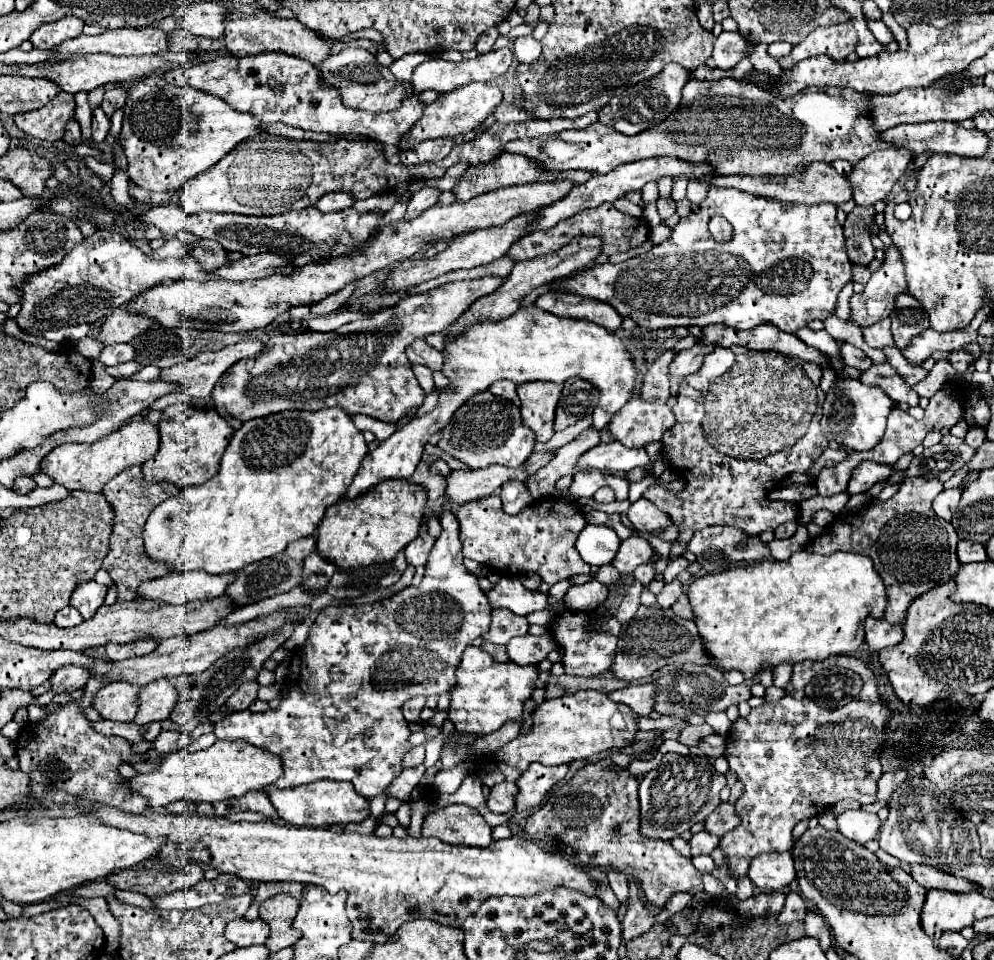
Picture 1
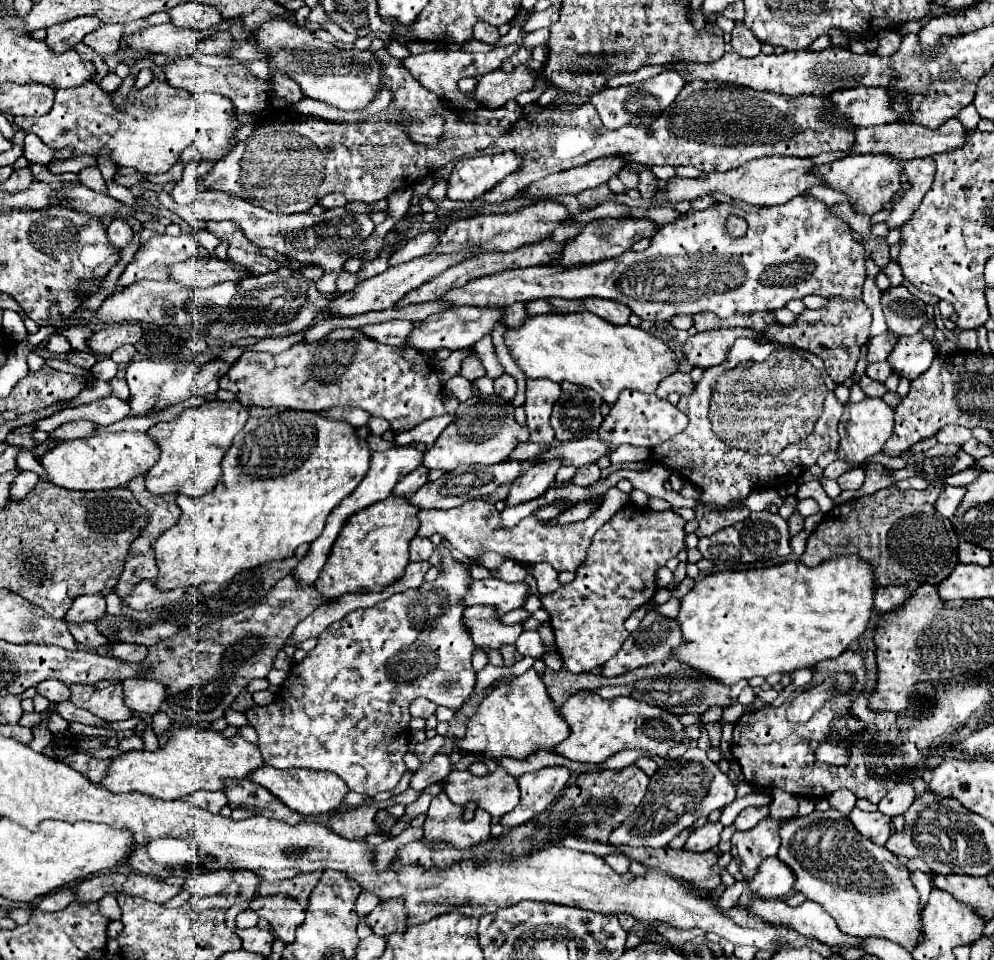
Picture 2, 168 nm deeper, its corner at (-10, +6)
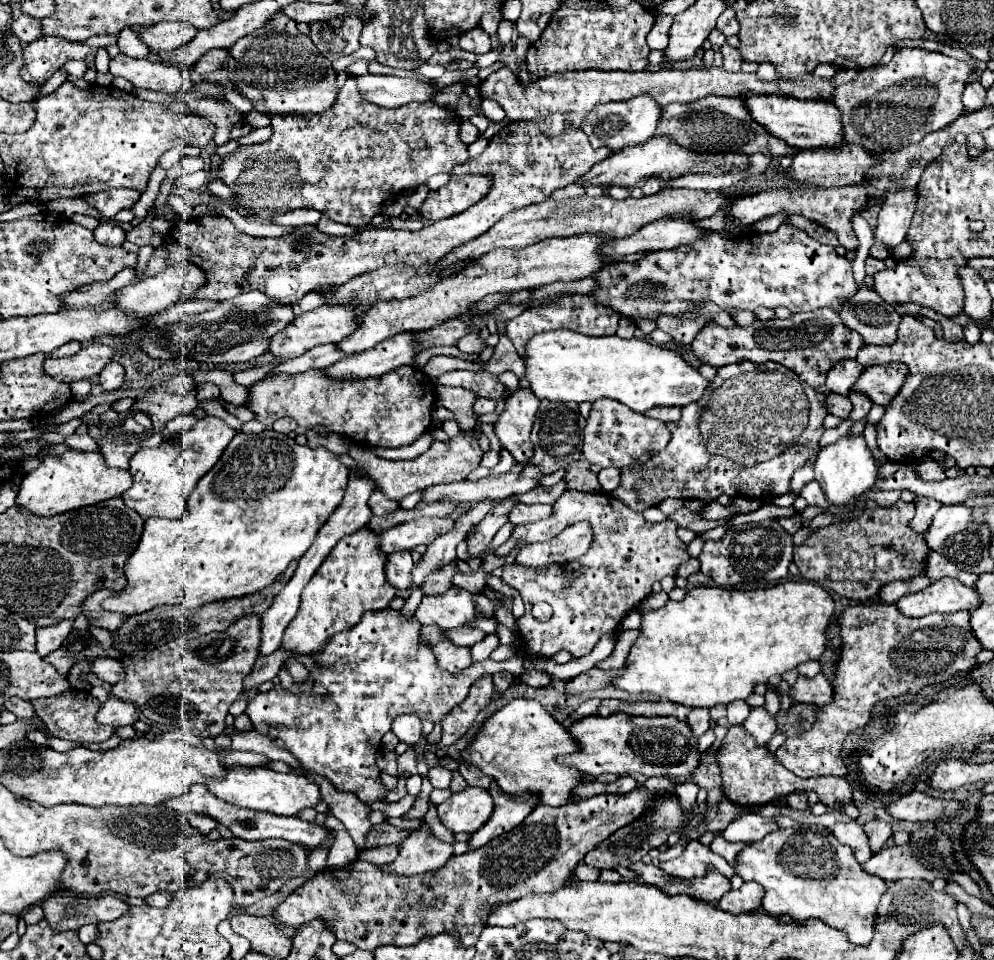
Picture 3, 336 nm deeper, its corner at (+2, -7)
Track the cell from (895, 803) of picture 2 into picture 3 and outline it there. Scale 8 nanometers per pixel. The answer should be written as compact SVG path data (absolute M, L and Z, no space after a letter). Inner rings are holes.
M878 818L866 822L864 830L870 836L872 852L878 852L886 844L886 840L892 836L892 826L888 822L884 822L884 820L878 820Z

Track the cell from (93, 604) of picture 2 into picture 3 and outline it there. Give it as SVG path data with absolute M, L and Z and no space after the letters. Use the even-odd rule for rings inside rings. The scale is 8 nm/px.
M62 620L46 628L36 628L36 650L40 656L48 656L62 646L66 636L72 632L74 620Z

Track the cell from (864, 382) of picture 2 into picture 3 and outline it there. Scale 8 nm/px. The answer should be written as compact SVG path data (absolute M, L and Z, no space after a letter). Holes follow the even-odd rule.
M828 394L828 412L840 416L840 418L848 418L852 412L852 402L848 400L848 396L840 396L840 394Z

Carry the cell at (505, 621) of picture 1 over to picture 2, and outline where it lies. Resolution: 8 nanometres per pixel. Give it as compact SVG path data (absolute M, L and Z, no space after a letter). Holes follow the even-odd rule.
M468 607L462 615L464 627L472 635L474 647L482 649L500 649L500 645L510 645L522 633L522 625L502 625L500 615L494 607Z

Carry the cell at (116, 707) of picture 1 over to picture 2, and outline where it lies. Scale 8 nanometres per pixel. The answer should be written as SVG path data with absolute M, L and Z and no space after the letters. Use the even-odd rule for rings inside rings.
M70 685L70 691L70 701L76 707L92 711L92 715L104 721L124 721L132 717L132 711L122 699L122 685L110 685L106 689L96 689L92 685Z

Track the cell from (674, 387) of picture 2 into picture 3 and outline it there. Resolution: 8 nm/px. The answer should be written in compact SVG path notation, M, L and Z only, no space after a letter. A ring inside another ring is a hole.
M654 406L646 414L652 418L660 418L662 422L672 422L672 420L680 418L680 408L676 408L676 406Z

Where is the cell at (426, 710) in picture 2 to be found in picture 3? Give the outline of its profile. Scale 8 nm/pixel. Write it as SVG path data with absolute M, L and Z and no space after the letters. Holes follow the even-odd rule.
M404 714L404 716L396 716L396 720L392 722L392 732L406 744L414 744L420 742L420 734L422 734L422 722L420 718L412 716L412 714Z

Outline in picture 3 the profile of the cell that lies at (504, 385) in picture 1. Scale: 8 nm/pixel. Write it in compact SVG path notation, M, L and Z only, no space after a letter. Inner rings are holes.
M476 398L474 402L474 412L476 414L490 414L496 408L496 400L492 398Z

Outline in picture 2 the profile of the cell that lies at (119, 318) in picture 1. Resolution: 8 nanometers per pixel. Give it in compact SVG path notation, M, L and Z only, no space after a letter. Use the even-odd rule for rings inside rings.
M126 323L126 325L108 325L100 331L96 331L90 339L88 339L88 349L98 353L98 355L112 355L118 347L122 345L136 345L136 341L140 341L142 337L142 329L134 323Z

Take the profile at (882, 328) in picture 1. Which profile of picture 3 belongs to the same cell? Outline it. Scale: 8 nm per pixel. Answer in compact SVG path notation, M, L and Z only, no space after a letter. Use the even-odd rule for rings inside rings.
M844 360L844 362L836 364L836 366L828 372L826 386L828 386L830 392L848 394L862 372L864 372L864 366L860 366L856 360Z

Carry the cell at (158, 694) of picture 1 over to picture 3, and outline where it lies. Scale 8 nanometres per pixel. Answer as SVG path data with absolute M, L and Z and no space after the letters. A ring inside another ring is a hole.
M110 696L96 714L100 724L108 724L112 728L122 728L134 724L138 720L138 710L132 702L122 702L116 696Z

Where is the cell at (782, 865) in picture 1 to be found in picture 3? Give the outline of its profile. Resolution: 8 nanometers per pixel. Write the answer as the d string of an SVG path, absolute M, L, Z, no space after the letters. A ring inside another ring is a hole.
M744 882L742 888L730 890L720 902L718 908L724 908L726 912L744 914L744 912L756 912L762 906L764 888L756 882Z

